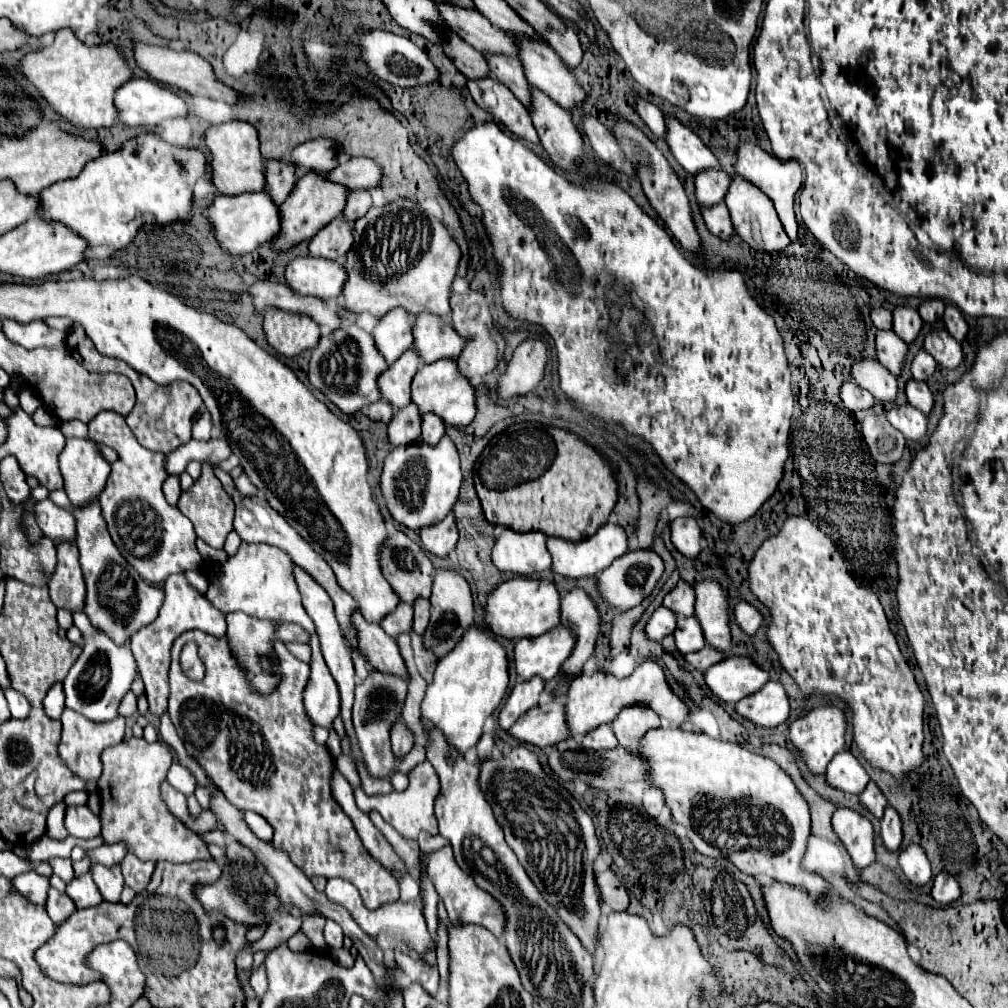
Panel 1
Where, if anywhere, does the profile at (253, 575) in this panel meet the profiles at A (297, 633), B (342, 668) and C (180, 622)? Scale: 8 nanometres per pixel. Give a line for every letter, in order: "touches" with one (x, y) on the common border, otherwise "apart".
A: touches (299, 624)
B: touches (301, 600)
C: touches (213, 606)

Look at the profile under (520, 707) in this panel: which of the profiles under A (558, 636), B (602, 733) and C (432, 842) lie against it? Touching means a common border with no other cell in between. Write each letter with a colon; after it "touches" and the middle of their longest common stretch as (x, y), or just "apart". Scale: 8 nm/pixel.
A: touches (534, 675)
B: apart
C: apart

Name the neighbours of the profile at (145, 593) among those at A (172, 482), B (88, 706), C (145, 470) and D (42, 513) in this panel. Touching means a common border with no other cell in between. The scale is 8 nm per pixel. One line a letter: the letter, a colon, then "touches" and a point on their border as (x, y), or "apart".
A: apart
B: touches (102, 630)
C: touches (120, 551)
D: touches (75, 526)

